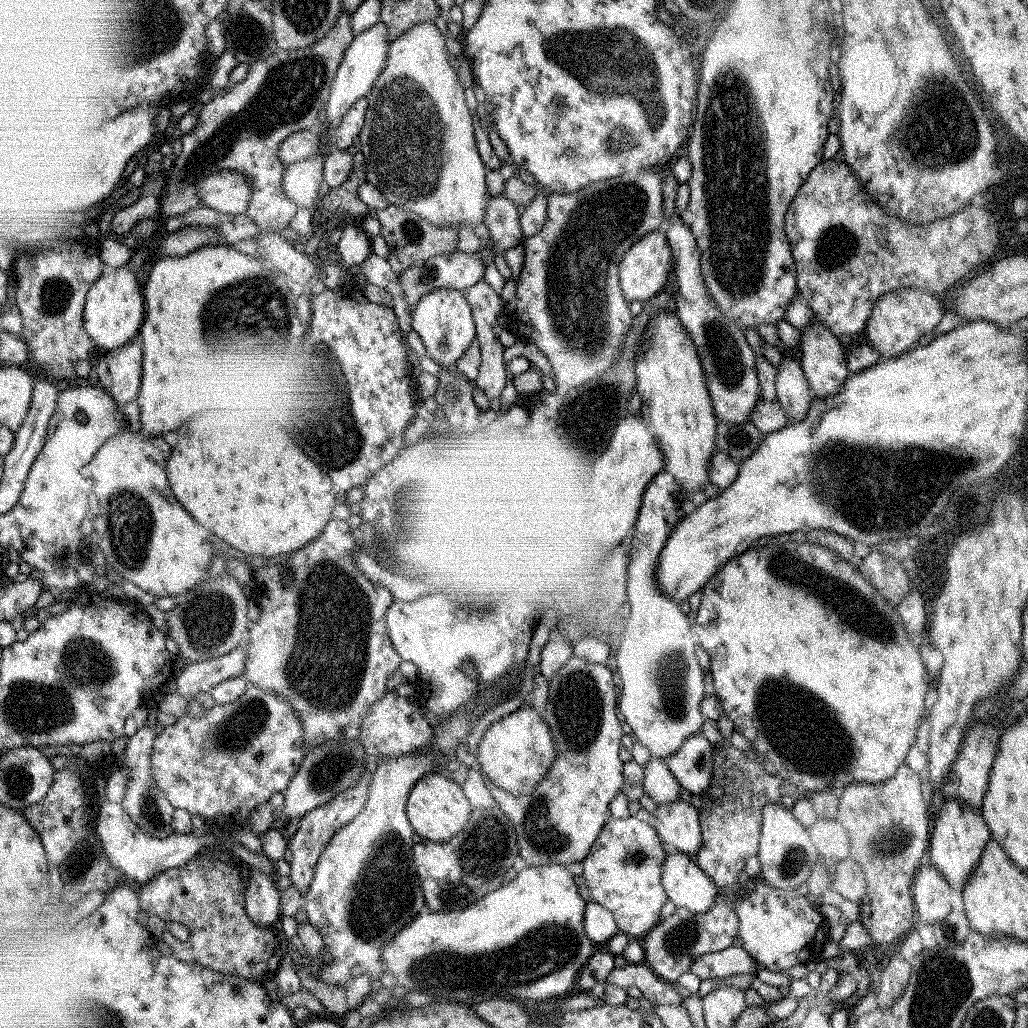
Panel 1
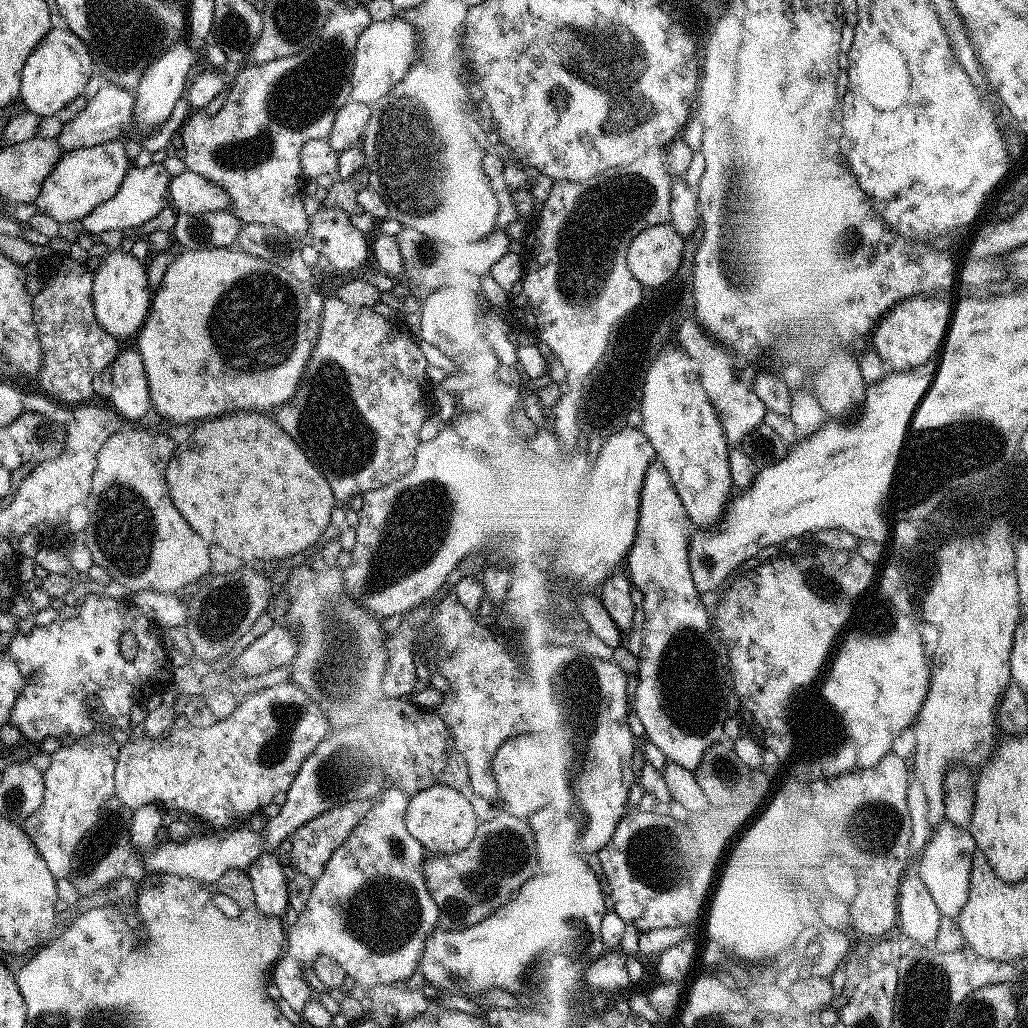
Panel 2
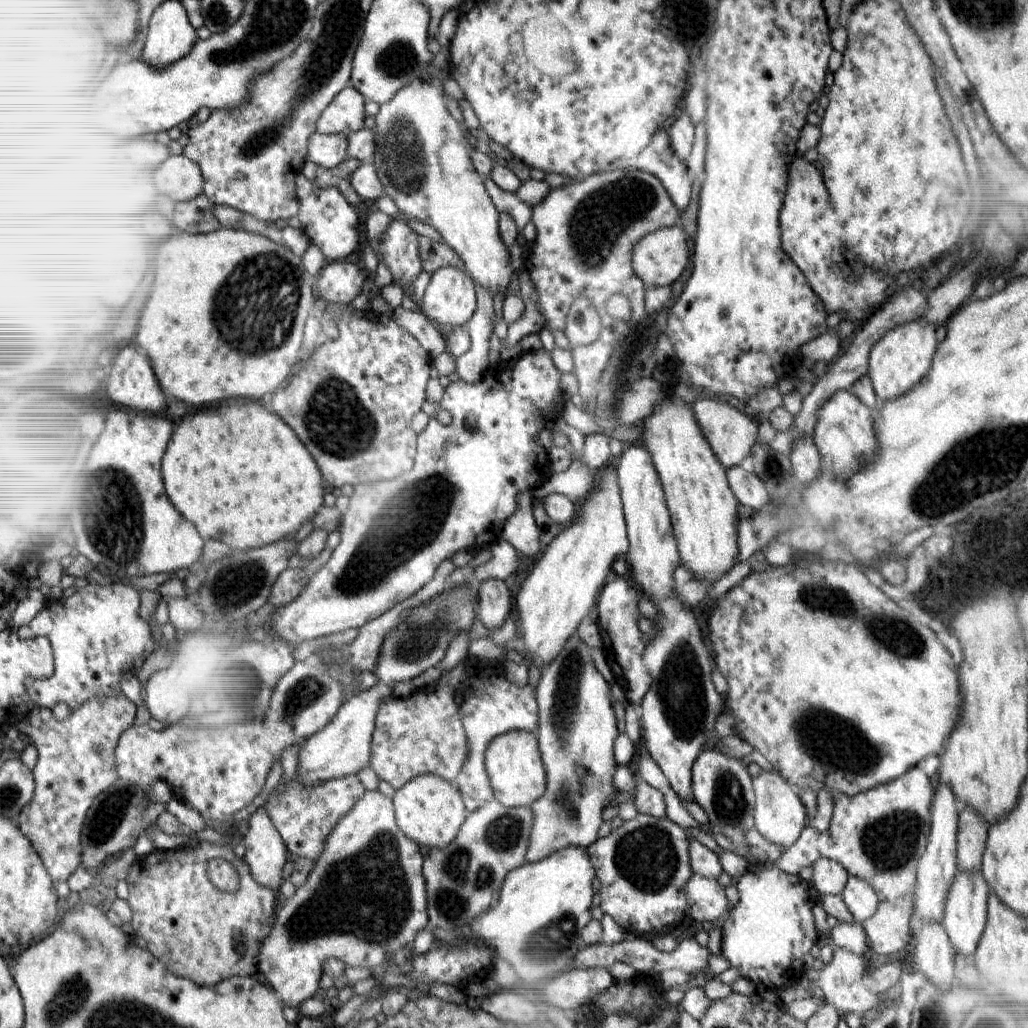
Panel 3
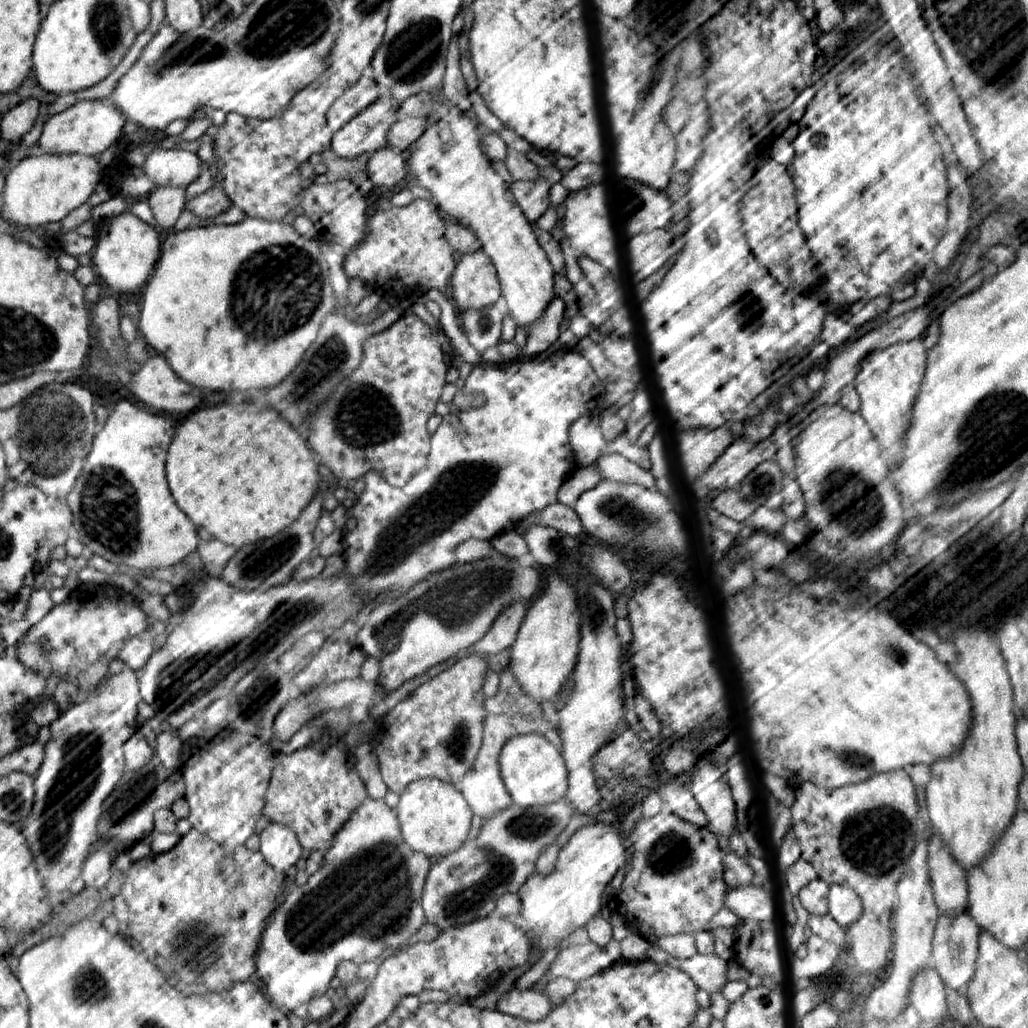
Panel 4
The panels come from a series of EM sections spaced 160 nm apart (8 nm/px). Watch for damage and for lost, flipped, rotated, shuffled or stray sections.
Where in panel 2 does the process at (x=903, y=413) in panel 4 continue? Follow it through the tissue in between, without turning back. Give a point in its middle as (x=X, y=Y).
(x=907, y=338)

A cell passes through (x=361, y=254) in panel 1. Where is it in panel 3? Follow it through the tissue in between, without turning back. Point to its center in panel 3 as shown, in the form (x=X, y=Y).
(x=327, y=219)

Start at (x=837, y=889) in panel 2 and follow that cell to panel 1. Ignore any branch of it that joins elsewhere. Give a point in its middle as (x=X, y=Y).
(x=850, y=882)

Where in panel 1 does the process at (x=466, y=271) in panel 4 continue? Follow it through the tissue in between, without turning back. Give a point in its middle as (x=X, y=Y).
(x=445, y=320)

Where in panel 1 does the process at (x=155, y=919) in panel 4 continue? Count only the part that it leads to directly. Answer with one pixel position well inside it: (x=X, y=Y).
(x=208, y=895)

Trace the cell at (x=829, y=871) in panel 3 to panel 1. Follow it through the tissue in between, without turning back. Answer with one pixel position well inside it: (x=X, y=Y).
(x=830, y=838)

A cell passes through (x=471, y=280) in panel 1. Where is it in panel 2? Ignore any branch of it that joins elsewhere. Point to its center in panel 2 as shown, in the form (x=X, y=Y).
(x=478, y=255)

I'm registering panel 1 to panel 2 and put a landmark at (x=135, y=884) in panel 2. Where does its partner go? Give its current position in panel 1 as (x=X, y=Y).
(x=132, y=875)

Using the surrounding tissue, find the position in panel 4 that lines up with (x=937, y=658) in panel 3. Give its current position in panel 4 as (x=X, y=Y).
(x=916, y=662)

